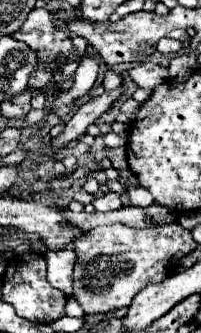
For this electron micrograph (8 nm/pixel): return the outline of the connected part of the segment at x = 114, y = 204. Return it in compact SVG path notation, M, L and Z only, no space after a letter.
M106 193L100 199L94 199L92 203L96 207L96 211L114 211L114 209L122 209L122 201L118 193Z

